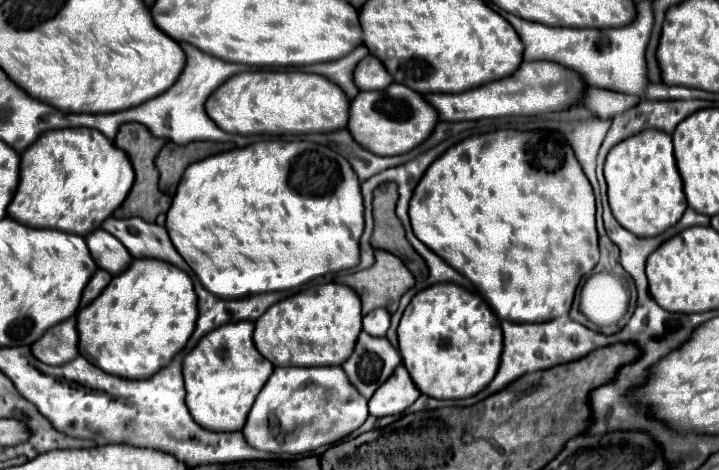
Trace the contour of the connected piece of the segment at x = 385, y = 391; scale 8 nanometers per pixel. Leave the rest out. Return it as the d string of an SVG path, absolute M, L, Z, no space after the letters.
M399 364L395 372L383 382L369 400L369 414L371 416L391 416L405 412L417 398L421 396L419 388L411 380L407 368Z

